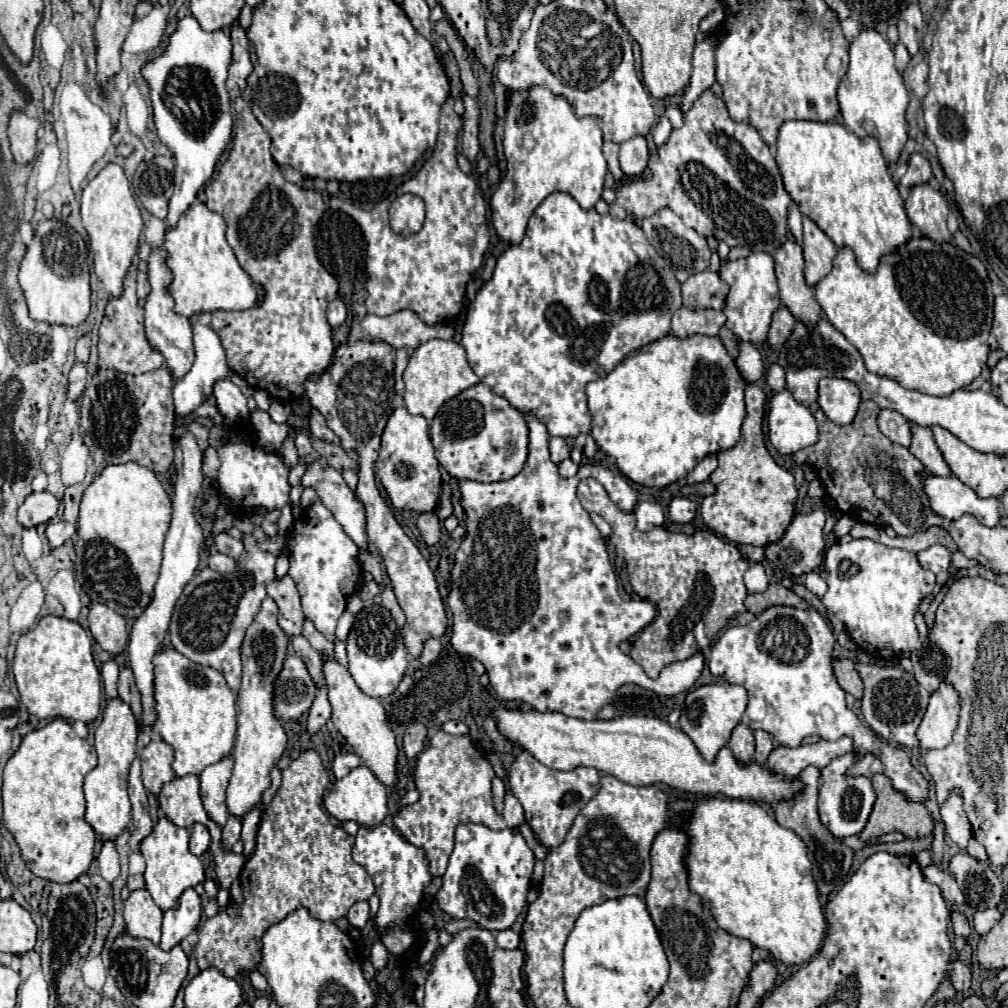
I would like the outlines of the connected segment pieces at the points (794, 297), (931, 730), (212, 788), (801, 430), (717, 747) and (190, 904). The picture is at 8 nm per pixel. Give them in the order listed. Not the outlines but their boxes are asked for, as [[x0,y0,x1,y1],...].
[[775,233,819,319],[919,683,961,749],[201,757,233,827],[769,391,817,455],[679,683,747,763],[159,889,203,951]]

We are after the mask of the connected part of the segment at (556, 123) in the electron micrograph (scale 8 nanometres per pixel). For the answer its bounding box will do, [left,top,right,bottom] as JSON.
[491,87,607,245]

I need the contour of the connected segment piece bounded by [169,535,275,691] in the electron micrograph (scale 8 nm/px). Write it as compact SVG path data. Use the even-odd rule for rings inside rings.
M245 535L243 545L247 545L247 549L237 559L237 569L233 575L217 575L209 573L209 569L201 569L183 589L169 627L171 645L187 659L221 671L233 691L237 691L241 683L239 647L243 641L243 631L261 607L267 583L275 577L275 555L259 551L255 543L257 541L253 535Z

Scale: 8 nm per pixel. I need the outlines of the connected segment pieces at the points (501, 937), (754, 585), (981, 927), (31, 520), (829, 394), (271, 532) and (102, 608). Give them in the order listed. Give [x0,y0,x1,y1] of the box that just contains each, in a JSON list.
[[495,929,521,949],[745,563,767,591],[973,909,1001,935],[17,491,59,527],[819,379,861,425],[261,511,279,537],[89,603,129,655]]

